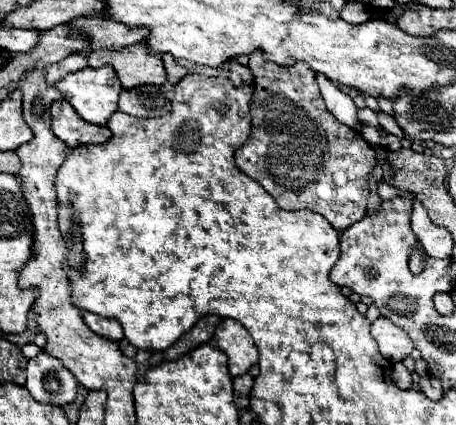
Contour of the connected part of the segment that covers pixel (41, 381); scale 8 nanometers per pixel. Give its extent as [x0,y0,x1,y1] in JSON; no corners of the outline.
[25,352,77,406]

